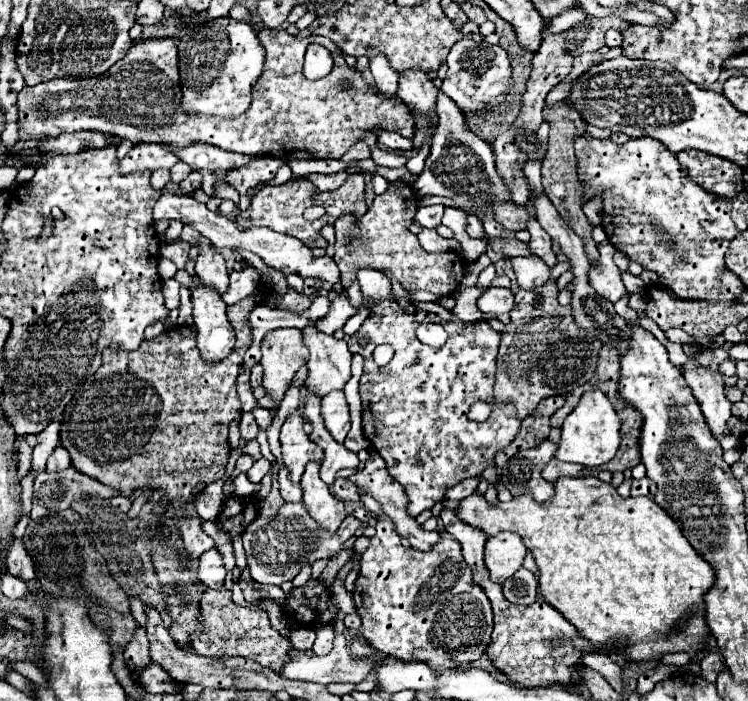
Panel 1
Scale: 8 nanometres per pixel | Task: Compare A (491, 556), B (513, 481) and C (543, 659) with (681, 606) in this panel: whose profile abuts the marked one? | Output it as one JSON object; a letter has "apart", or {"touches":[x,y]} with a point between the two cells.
{"A":{"touches":[512,532]},"B":{"touches":[535,500]},"C":{"touches":[572,624]}}

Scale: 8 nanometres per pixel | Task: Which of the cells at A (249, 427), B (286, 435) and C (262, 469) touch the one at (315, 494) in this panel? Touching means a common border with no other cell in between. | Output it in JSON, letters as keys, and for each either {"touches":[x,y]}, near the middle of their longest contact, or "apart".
{"A":"apart","B":{"touches":[305,466]},"C":"apart"}

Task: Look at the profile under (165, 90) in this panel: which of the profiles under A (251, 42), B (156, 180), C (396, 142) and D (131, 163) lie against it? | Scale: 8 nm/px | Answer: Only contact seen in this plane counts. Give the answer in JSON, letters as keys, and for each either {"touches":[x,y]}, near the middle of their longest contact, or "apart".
{"A":{"touches":[218,115]},"B":"apart","C":{"touches":[393,131]},"D":{"touches":[149,142]}}

